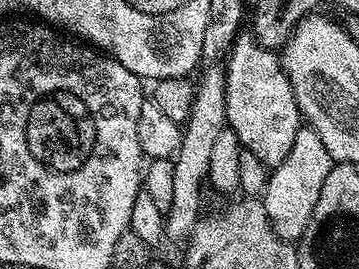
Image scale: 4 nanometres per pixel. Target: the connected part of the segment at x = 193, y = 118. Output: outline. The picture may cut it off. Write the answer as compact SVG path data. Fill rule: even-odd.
M218 63L207 64L201 73L202 78L197 78L196 81L194 103L190 115L182 128L182 145L172 158L176 180L173 187L172 207L166 213L166 241L169 244L178 245L178 247L185 246L186 242L190 240L190 234L194 232L194 226L200 220L198 208L202 205L202 185L204 189L204 182L207 180L212 163L212 146L215 145L220 131L224 131L228 127L226 124L226 70Z

